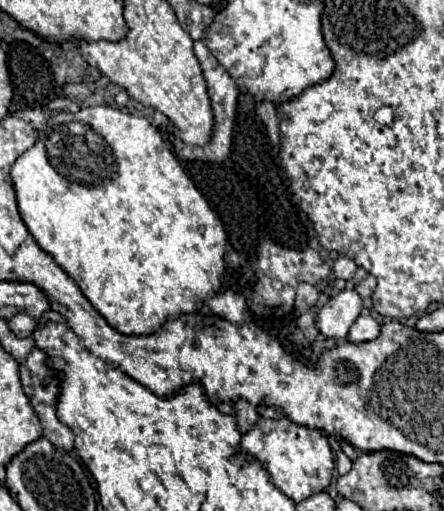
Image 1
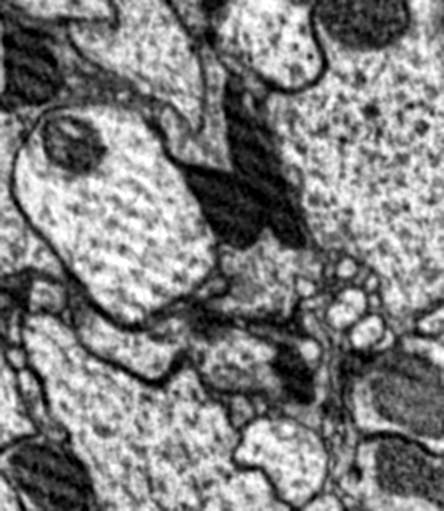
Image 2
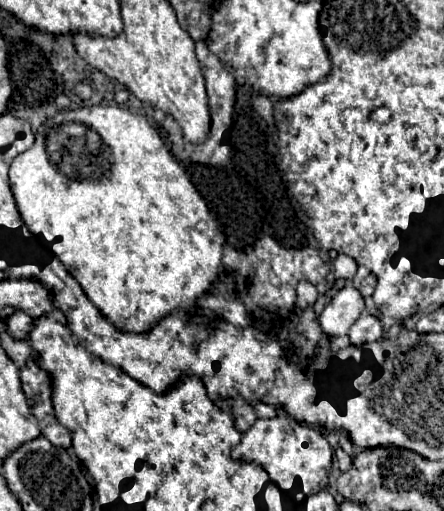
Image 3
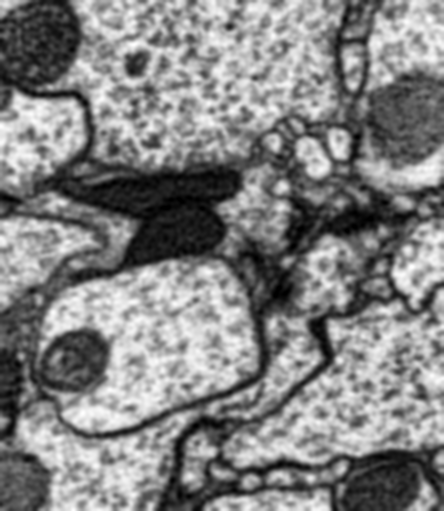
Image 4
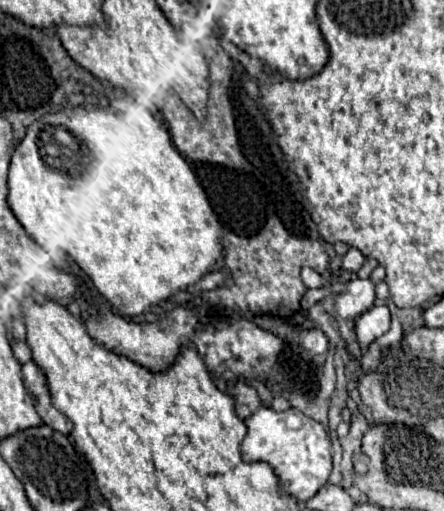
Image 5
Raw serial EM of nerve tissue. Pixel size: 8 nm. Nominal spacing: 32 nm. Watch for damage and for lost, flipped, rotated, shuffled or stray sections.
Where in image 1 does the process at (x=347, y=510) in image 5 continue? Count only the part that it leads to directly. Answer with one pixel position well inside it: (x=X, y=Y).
(x=319, y=506)

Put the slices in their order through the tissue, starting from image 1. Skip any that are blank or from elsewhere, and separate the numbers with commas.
1, 3, 4, 2, 5

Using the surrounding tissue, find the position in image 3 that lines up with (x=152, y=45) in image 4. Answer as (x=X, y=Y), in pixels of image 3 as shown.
(x=399, y=122)

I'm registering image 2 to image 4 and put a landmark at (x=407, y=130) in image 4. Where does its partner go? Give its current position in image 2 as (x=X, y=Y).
(x=400, y=391)

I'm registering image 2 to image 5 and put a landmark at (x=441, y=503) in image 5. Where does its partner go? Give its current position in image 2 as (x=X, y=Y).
(x=435, y=510)

